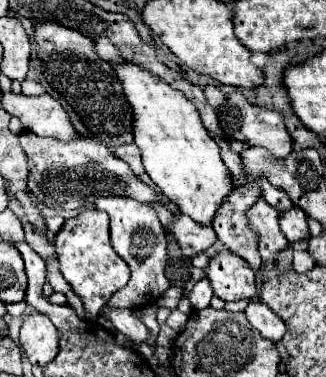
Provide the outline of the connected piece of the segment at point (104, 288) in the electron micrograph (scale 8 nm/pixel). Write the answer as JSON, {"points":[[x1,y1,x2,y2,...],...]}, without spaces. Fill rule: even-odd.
{"points":[[84,210,78,216,64,222,62,230,54,240,60,272,66,282,74,288,74,292,84,302,88,314,98,316,100,308,112,298,114,292,124,288,130,280,130,268,116,256,110,236,108,236,108,214,100,210]]}

